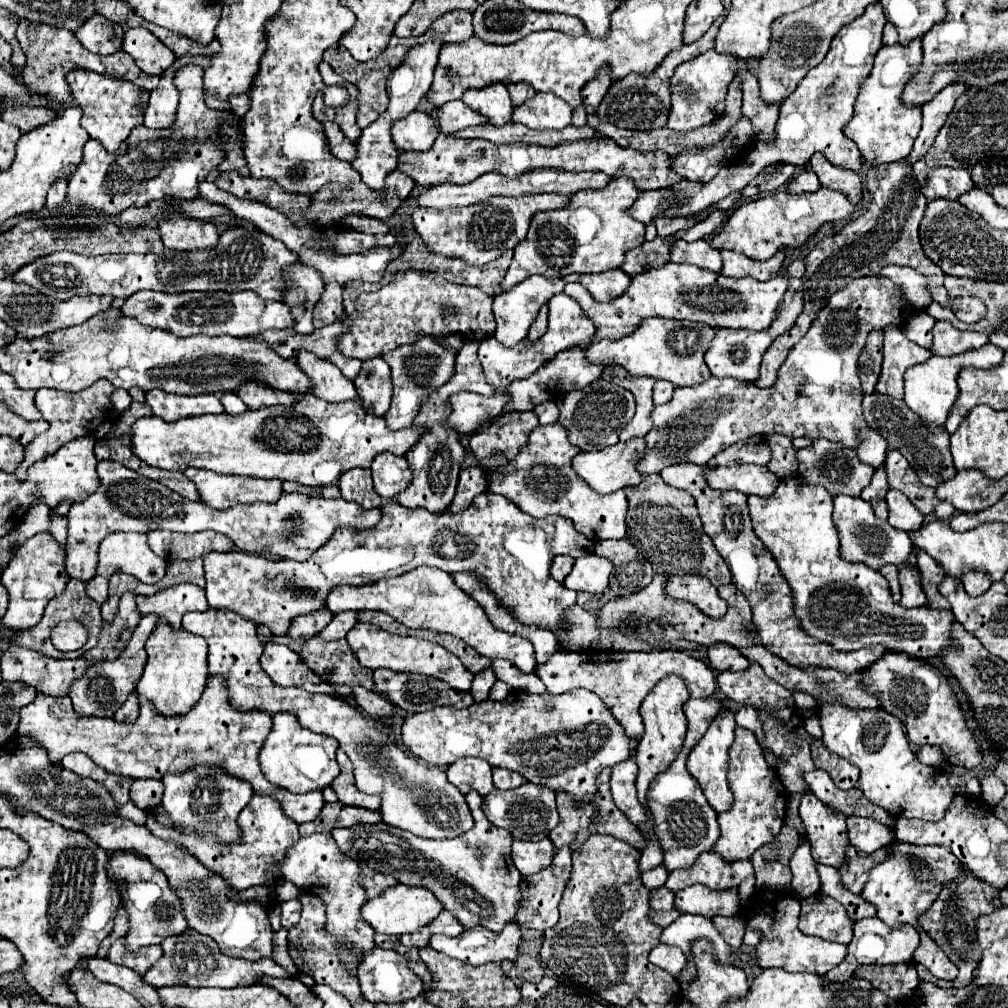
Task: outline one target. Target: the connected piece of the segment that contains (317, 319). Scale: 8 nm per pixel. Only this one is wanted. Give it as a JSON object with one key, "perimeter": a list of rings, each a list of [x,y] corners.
{"perimeter":[[[325,285],[325,291],[321,299],[315,305],[313,311],[313,325],[323,327],[339,321],[343,315],[343,299],[341,299],[341,285]]]}

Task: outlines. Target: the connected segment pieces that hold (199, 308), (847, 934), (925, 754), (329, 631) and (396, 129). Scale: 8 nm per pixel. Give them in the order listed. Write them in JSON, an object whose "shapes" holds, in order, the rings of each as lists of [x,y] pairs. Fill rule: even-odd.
{"shapes":[[[[139,291],[125,299],[121,311],[135,317],[139,323],[149,327],[159,327],[175,335],[233,335],[247,337],[251,333],[261,333],[267,329],[287,329],[293,325],[291,311],[279,301],[267,301],[257,297],[257,293],[161,293],[161,291]]],[[[815,893],[801,901],[799,929],[805,935],[815,935],[843,945],[847,945],[853,937],[853,925],[847,911],[825,893]]],[[[927,745],[921,747],[921,749],[917,751],[917,759],[919,759],[921,763],[931,765],[931,767],[937,767],[937,769],[947,767],[947,761],[943,759],[943,753],[941,753],[939,747],[927,747]]],[[[345,611],[345,613],[339,613],[331,619],[331,623],[319,633],[323,637],[323,641],[339,641],[347,635],[347,631],[357,623],[357,617],[355,617],[355,611]]],[[[413,111],[407,117],[395,121],[395,125],[391,125],[393,143],[401,153],[427,151],[427,149],[431,149],[437,135],[439,135],[439,131],[433,125],[433,119],[419,111]]]]}

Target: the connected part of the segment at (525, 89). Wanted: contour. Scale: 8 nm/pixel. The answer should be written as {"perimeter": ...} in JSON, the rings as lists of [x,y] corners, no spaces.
{"perimeter":[[[519,83],[519,85],[507,85],[507,89],[509,89],[511,101],[513,101],[515,107],[521,105],[521,103],[525,103],[527,99],[531,99],[535,95],[535,89],[531,89],[531,85],[523,85],[523,83]]]}

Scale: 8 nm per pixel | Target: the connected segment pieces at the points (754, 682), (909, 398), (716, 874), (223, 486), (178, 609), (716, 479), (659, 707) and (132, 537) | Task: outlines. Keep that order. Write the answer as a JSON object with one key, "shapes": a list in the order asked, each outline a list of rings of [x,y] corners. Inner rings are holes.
{"shapes":[[[[751,663],[745,671],[723,671],[717,675],[719,689],[731,701],[751,705],[755,709],[769,705],[777,717],[787,723],[795,715],[795,701],[791,691],[765,675],[761,665]]],[[[991,343],[979,347],[979,349],[973,349],[973,351],[965,351],[965,353],[959,353],[959,355],[953,355],[953,357],[937,357],[933,355],[931,359],[927,359],[925,363],[919,363],[911,369],[905,371],[905,403],[911,411],[915,411],[925,423],[931,423],[931,425],[943,425],[947,421],[947,415],[957,399],[957,375],[963,367],[981,367],[981,369],[987,369],[987,367],[995,367],[999,365],[1003,359],[1003,351]]],[[[709,851],[697,857],[695,865],[669,873],[665,887],[671,889],[673,893],[693,883],[705,883],[709,889],[731,889],[731,887],[737,887],[749,875],[753,875],[751,861],[745,859],[745,861],[725,863],[723,857]]],[[[189,467],[185,475],[197,485],[201,501],[213,509],[227,509],[237,503],[275,503],[281,497],[279,479],[255,479],[241,475],[219,475],[205,469]]],[[[175,585],[151,597],[137,597],[137,609],[141,617],[145,617],[145,613],[163,615],[173,629],[181,629],[181,617],[185,613],[207,611],[209,605],[205,599],[205,589],[197,585]]],[[[735,465],[735,467],[707,467],[705,479],[711,489],[739,491],[743,495],[769,497],[781,483],[775,473],[767,467],[757,465]]],[[[665,677],[665,681],[659,681],[659,685],[655,685],[655,689],[651,689],[651,693],[641,703],[645,735],[637,745],[637,763],[639,763],[637,787],[639,787],[639,801],[643,803],[643,807],[645,807],[645,793],[653,777],[663,769],[667,769],[675,761],[677,753],[681,751],[685,729],[687,729],[687,717],[681,707],[687,699],[689,699],[689,689],[681,681],[681,677]]],[[[111,533],[107,539],[103,539],[101,547],[99,547],[99,567],[97,567],[97,575],[95,579],[91,579],[87,583],[87,595],[97,601],[99,605],[103,605],[109,597],[107,589],[109,589],[109,577],[113,573],[129,573],[133,577],[137,577],[143,583],[159,583],[165,575],[167,569],[167,561],[157,557],[149,545],[147,545],[147,535],[145,533]]]]}

